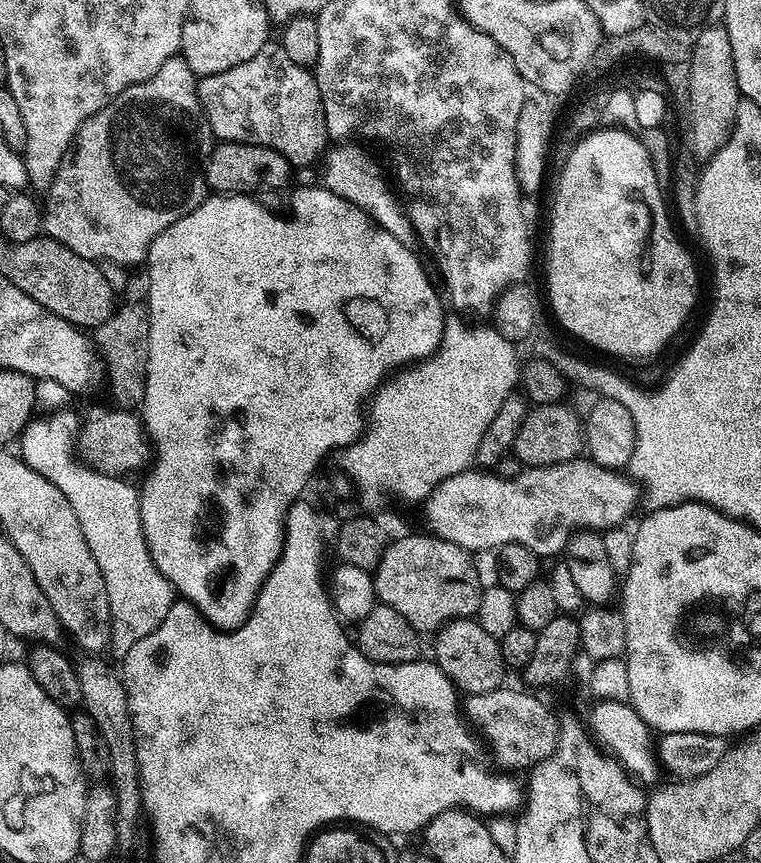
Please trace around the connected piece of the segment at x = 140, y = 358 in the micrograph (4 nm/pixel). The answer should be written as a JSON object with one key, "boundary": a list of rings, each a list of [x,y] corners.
{"boundary":[[[143,303],[124,304],[115,309],[106,322],[102,322],[98,335],[104,340],[112,340],[112,345],[104,352],[104,364],[108,367],[108,380],[112,383],[115,407],[136,410],[144,403],[146,378],[148,377],[148,309]]]}

